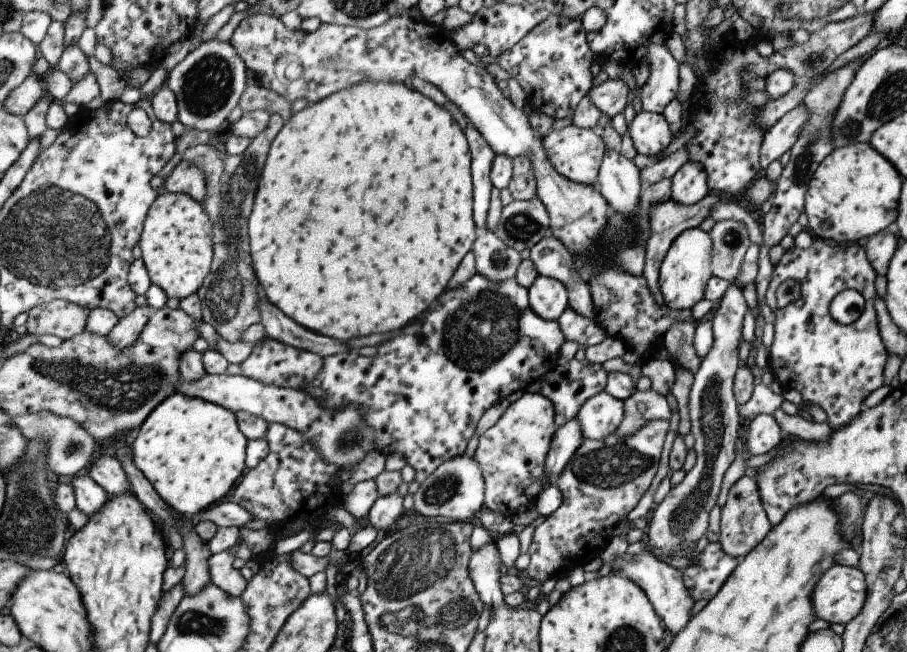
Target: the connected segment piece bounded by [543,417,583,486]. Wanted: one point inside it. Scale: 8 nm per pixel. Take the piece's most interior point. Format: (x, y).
(567, 437)

